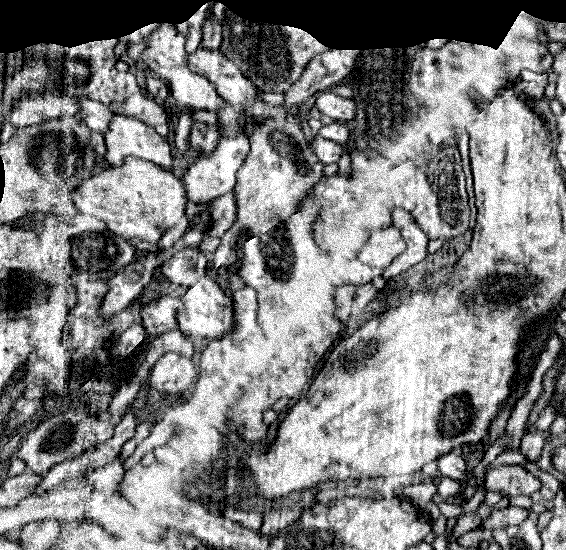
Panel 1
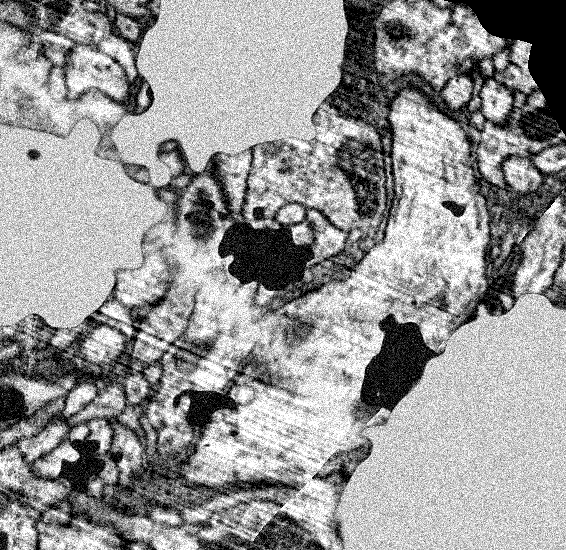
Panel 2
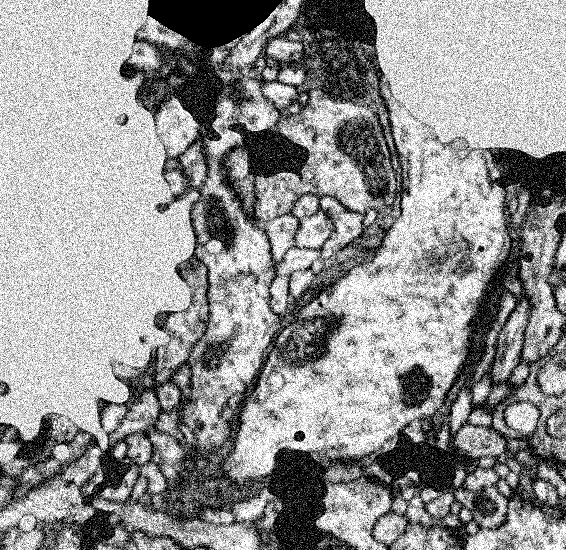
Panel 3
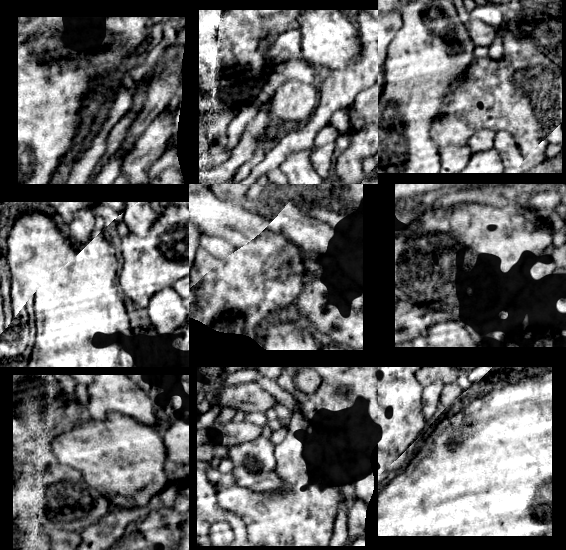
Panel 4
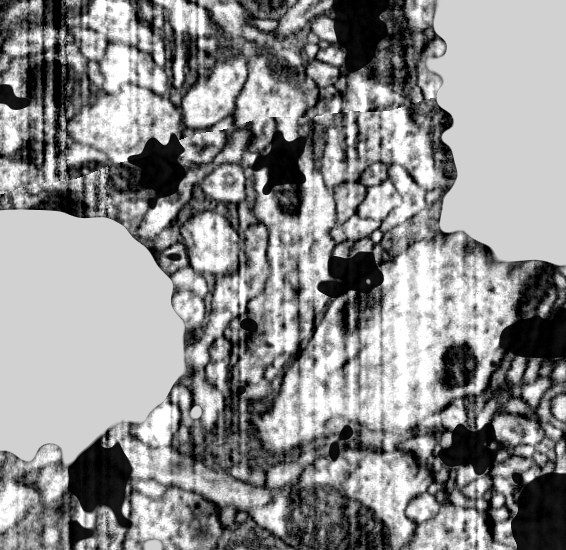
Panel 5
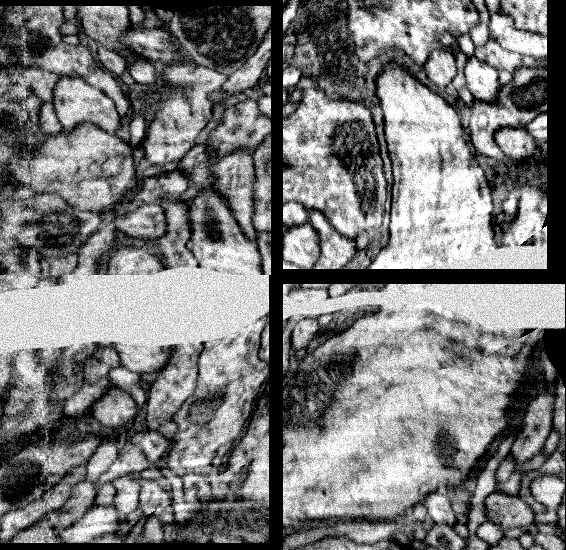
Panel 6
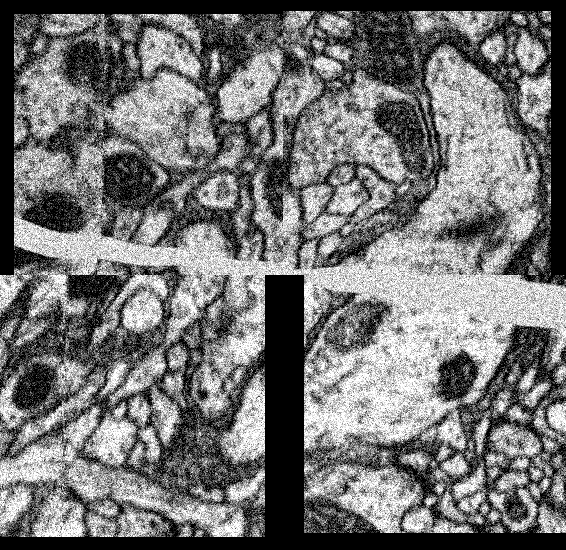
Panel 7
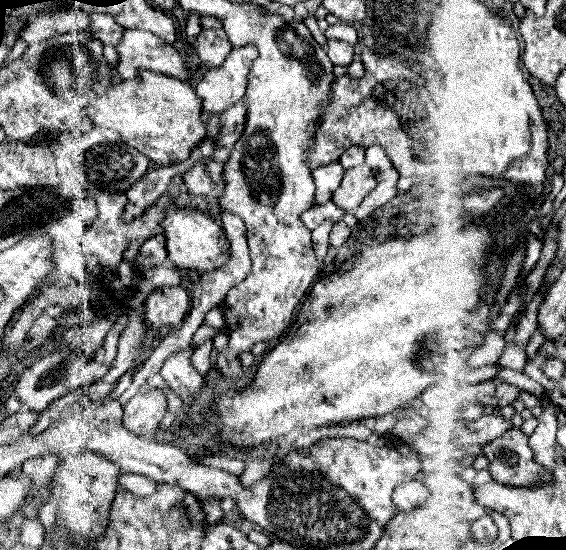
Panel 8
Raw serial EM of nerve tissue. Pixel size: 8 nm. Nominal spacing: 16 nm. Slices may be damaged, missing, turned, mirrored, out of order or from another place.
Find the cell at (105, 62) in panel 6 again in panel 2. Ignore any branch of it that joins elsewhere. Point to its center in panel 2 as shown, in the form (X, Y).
(128, 27)

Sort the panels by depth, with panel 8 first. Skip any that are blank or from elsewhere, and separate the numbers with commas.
8, 4, 1, 5, 7, 3, 2, 6

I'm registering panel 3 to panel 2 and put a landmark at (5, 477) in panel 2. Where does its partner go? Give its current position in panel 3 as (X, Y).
(55, 507)

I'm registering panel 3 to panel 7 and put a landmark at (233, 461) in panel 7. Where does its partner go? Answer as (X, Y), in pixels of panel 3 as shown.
(237, 484)

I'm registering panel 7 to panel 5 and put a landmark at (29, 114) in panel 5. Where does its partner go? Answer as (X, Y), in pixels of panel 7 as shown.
(67, 98)

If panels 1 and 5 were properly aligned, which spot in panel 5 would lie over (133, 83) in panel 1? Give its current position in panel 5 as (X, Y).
(129, 12)

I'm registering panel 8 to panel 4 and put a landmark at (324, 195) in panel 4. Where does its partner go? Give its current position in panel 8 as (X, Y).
(216, 441)

